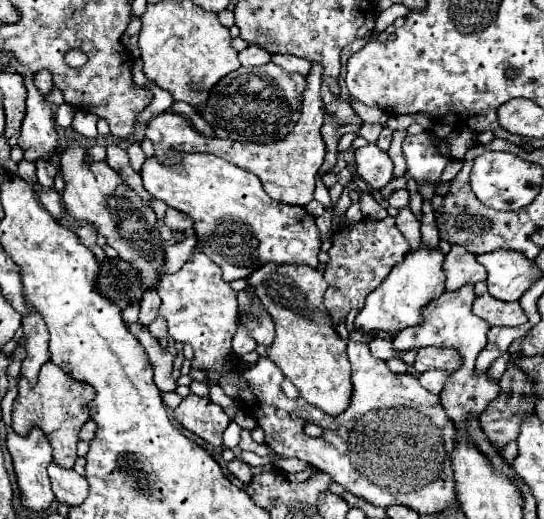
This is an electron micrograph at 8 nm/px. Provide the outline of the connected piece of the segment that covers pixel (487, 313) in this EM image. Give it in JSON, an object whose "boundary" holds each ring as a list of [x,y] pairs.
{"boundary":[[[475,283],[475,301],[473,301],[473,313],[481,319],[485,319],[489,325],[507,325],[507,327],[519,327],[527,323],[527,315],[523,313],[519,301],[505,303],[497,301],[495,297],[489,297],[485,283]]]}

